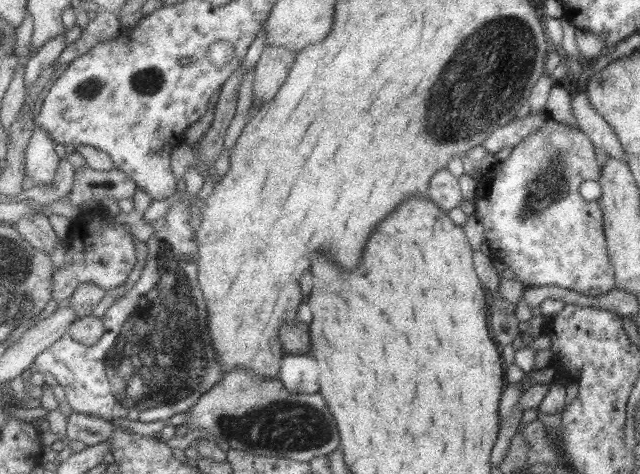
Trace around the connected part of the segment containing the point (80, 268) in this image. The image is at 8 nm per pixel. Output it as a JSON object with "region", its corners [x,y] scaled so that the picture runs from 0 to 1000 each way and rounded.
{"region":[[[145,435],[128,447],[109,487],[103,521],[114,525],[114,555],[98,557],[95,565],[84,561],[84,627],[88,635],[113,624],[127,595],[145,595],[164,614],[189,603],[208,572],[213,557],[213,530],[206,504],[211,498],[197,473],[183,473],[170,458],[180,454],[159,435]]]}

